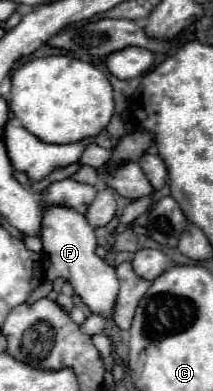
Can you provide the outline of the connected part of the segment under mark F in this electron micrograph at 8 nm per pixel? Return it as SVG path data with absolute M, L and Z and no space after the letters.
M67 206L47 208L43 210L43 218L45 218L45 230L41 234L41 242L43 242L43 250L49 254L47 280L55 280L55 278L67 280L73 286L75 294L93 314L99 314L105 320L113 320L115 300L119 292L119 278L115 268L95 254L97 248L95 230L89 226L83 214L77 214Z

